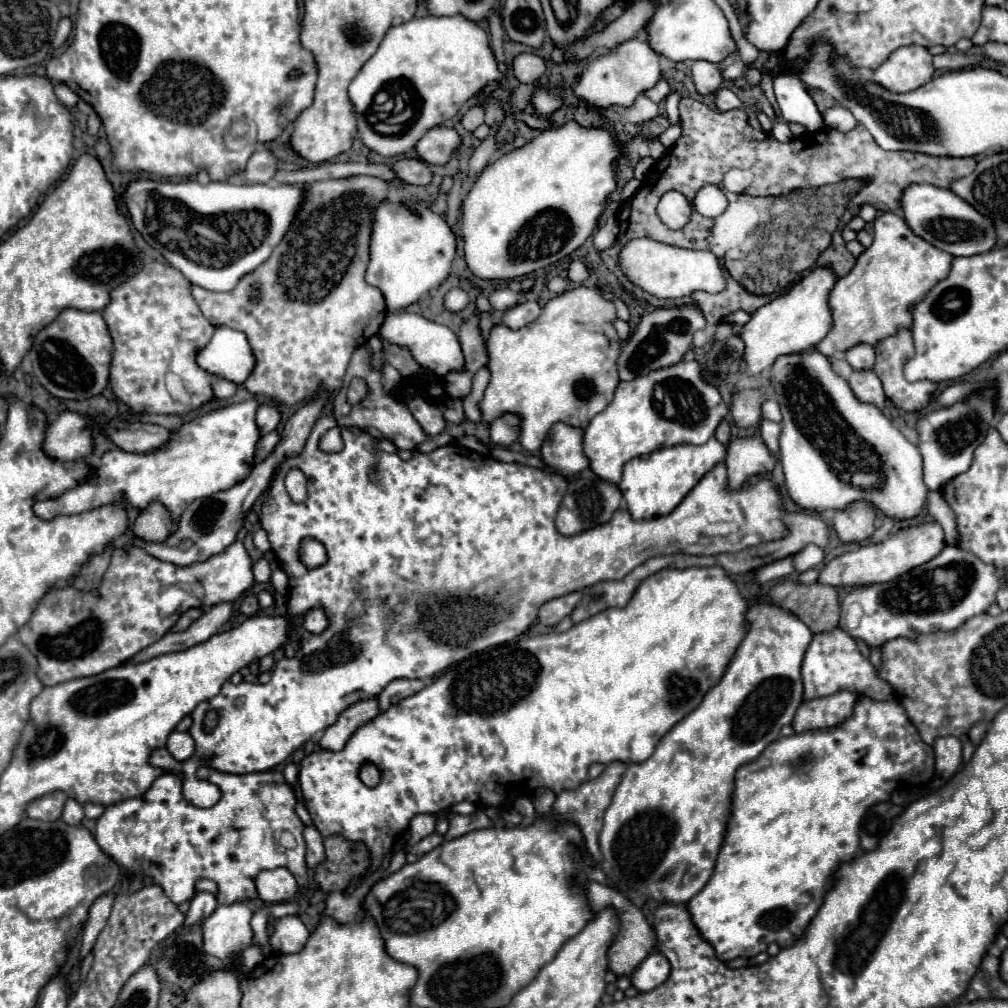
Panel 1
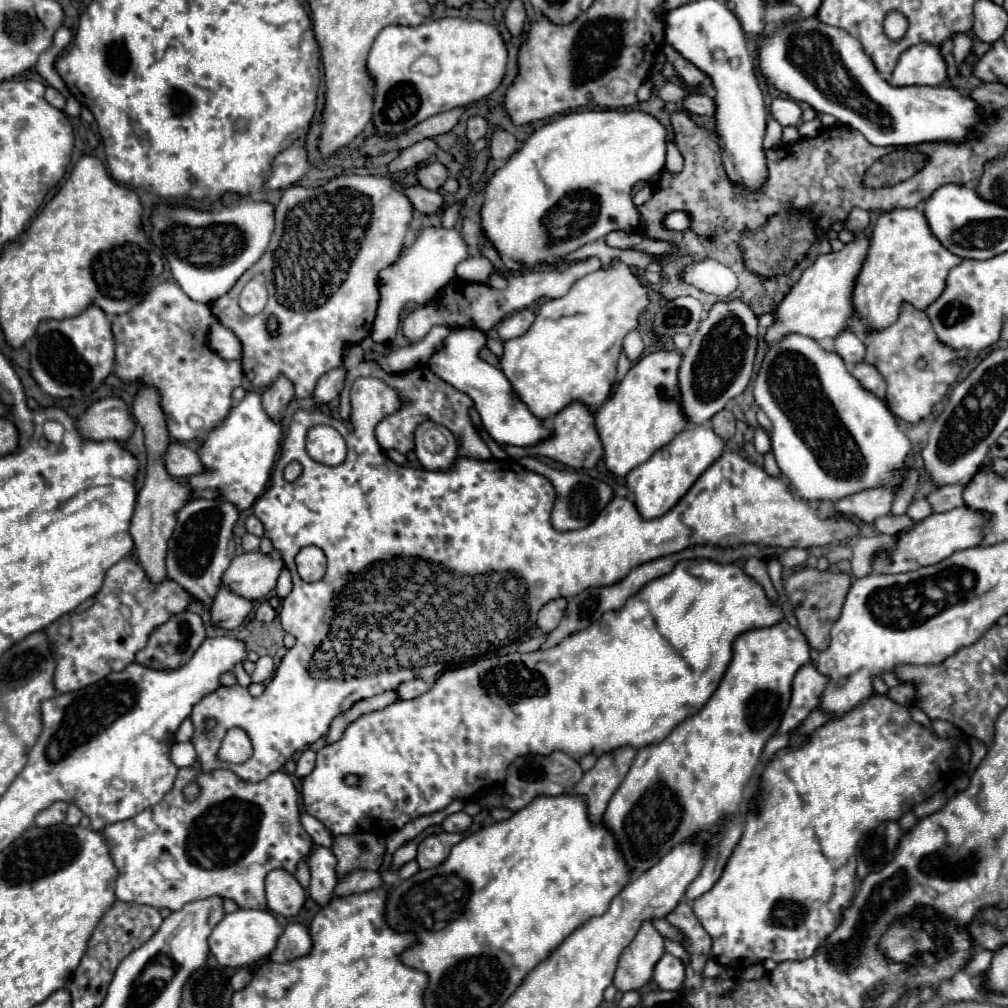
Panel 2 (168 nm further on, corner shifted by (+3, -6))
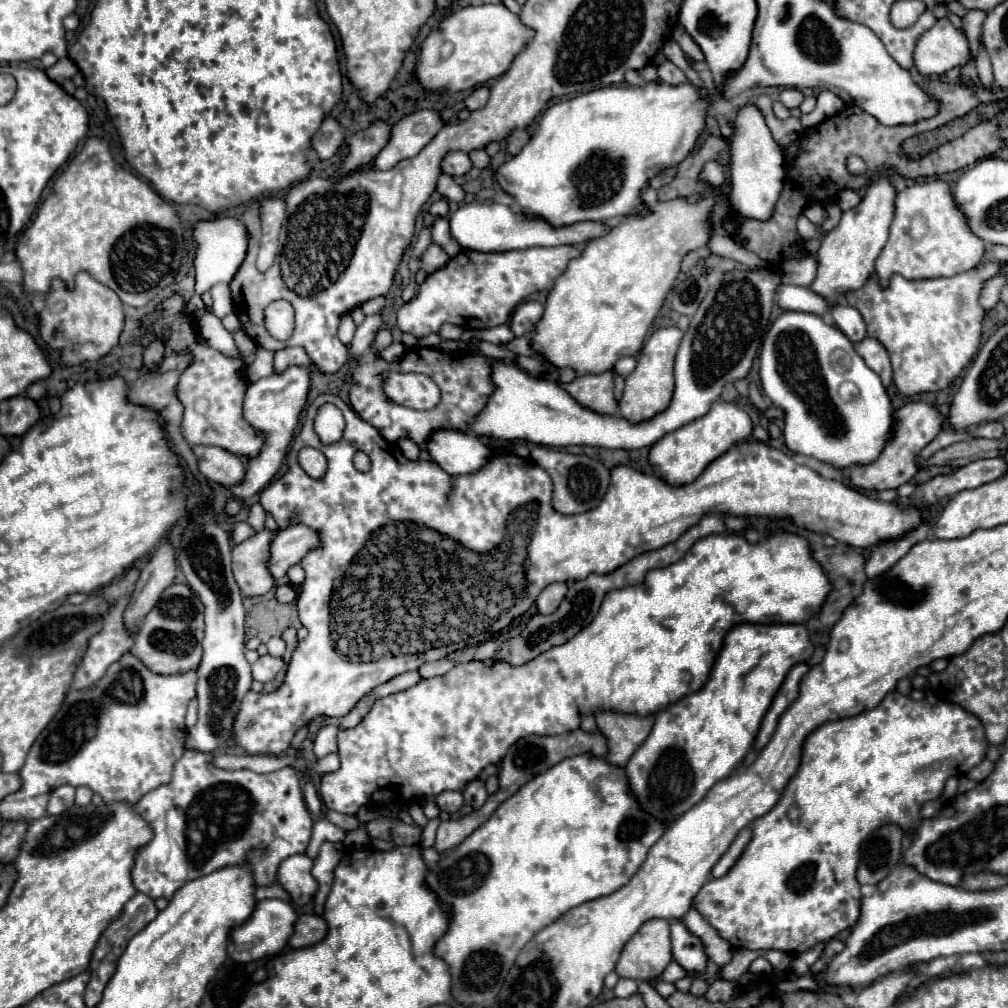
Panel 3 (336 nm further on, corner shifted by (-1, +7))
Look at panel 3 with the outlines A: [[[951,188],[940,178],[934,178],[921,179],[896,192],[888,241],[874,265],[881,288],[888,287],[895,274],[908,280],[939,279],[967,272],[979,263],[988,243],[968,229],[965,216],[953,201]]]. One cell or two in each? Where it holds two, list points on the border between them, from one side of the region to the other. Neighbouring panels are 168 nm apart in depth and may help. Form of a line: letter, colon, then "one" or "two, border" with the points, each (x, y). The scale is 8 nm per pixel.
A: one

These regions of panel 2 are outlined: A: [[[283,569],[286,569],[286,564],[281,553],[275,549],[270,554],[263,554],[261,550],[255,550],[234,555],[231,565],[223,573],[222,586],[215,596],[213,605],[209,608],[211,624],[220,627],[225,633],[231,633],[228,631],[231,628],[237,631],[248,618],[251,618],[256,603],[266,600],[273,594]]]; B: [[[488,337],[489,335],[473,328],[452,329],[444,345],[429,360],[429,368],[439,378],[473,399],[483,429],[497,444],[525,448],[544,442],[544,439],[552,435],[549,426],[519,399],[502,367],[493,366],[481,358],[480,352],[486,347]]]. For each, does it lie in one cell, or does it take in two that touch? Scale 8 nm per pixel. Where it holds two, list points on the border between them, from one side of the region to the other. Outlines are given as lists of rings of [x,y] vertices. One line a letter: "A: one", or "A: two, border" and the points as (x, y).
A: two, border (222, 585), (225, 584), (232, 591), (251, 599), (255, 603)
B: one

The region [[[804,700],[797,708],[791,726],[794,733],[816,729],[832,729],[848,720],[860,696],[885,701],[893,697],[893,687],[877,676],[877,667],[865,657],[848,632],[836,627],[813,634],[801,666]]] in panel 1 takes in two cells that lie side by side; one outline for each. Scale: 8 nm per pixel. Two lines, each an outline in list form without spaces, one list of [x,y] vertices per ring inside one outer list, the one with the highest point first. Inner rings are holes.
[[[839,627],[813,634],[804,654],[801,676],[804,683],[804,700],[832,695],[842,689],[878,701],[893,697],[893,687],[877,676],[877,667],[871,664],[869,657],[862,655],[855,638]]]
[[[842,689],[832,695],[803,700],[791,722],[794,733],[841,725],[854,713],[859,697],[855,692]]]

